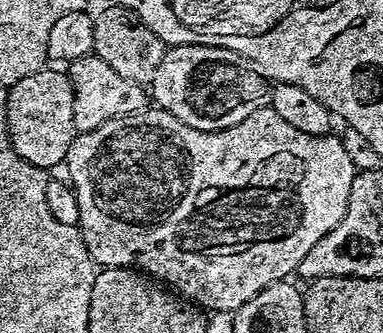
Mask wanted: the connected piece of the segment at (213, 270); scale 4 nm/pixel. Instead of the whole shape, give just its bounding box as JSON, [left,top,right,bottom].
[65,105,357,313]

